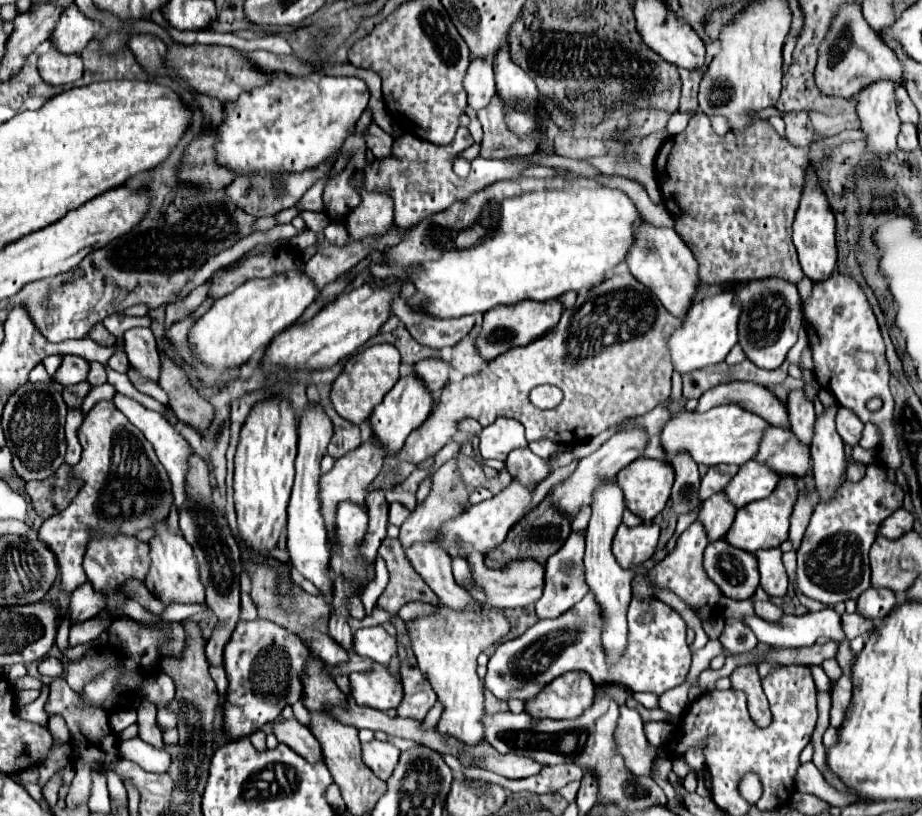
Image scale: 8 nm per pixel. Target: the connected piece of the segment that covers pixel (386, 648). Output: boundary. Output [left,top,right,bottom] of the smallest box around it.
[353,626,397,664]

